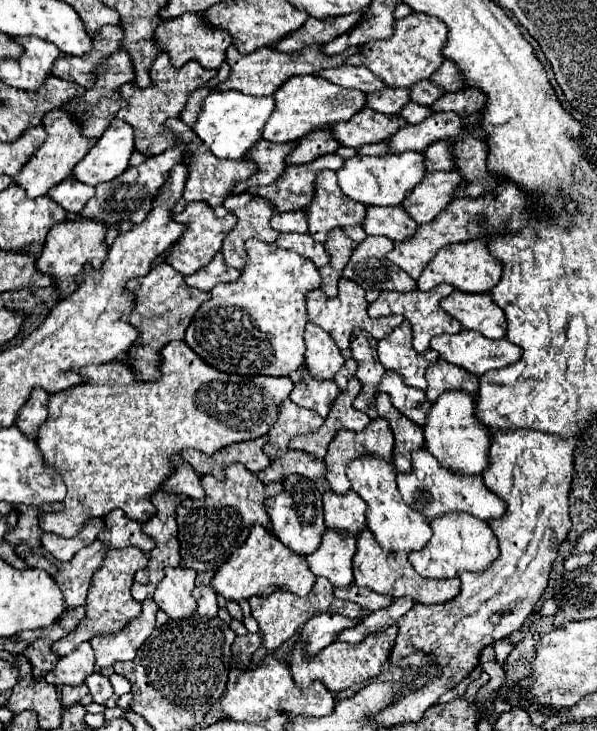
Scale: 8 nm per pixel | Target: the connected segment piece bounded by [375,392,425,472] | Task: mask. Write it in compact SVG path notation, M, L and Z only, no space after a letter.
M379 394L375 400L377 414L385 418L393 430L395 436L395 448L393 448L393 464L397 472L409 472L411 470L411 452L425 446L423 428L405 418L393 404L389 394Z

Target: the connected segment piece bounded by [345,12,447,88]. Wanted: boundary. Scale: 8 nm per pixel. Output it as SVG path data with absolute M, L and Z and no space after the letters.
M409 14L403 20L397 20L393 26L393 36L389 40L379 42L367 42L359 54L347 56L347 64L367 66L379 80L383 80L387 86L399 86L399 88L411 88L415 82L429 78L443 62L441 50L447 42L447 26L433 16L427 14Z

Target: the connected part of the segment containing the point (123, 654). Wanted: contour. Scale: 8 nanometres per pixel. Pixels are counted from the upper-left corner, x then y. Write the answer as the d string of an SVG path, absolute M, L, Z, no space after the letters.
M155 600L141 602L141 614L125 626L125 630L119 630L117 634L105 634L105 636L93 636L89 642L95 650L97 666L113 666L119 660L133 660L139 646L149 638L149 634L155 628L155 614L159 606Z

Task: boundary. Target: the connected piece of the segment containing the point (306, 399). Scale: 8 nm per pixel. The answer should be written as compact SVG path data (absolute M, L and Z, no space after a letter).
M303 364L303 380L295 382L293 390L291 390L291 402L295 402L297 406L309 408L313 412L317 412L321 418L325 418L329 414L329 408L333 404L333 400L339 396L339 388L333 380L317 380L309 374L309 370Z

